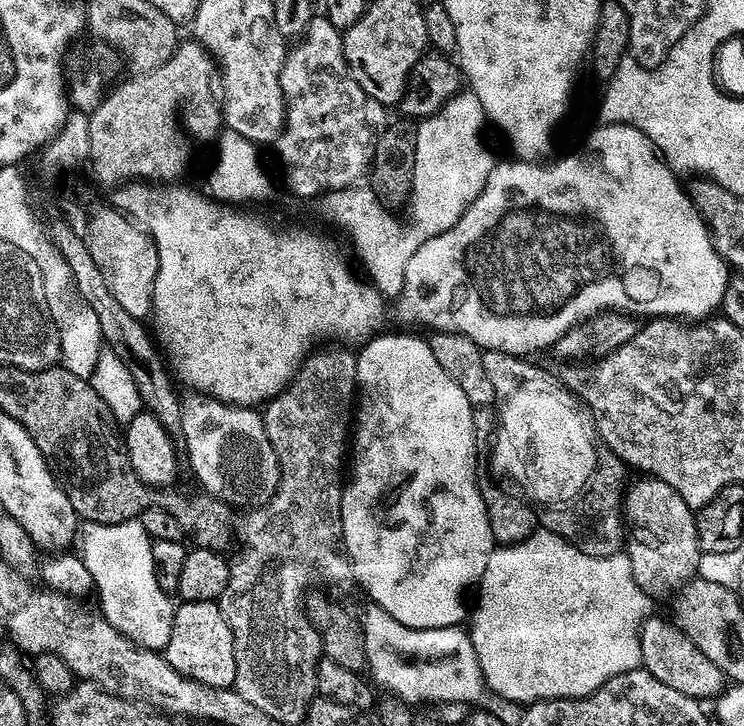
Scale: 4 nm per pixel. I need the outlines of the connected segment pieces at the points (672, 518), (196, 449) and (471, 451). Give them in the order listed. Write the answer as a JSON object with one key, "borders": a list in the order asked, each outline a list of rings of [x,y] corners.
{"borders":[[[[651,474],[640,479],[644,480],[636,480],[633,484],[631,481],[622,496],[622,524],[626,529],[626,551],[630,558],[630,570],[634,570],[634,582],[642,586],[649,598],[664,595],[667,597],[698,573],[701,551],[696,533],[696,518],[693,509],[688,508],[680,495],[670,486],[666,486],[666,482]]],[[[188,390],[180,399],[182,448],[188,451],[186,464],[192,467],[201,489],[229,506],[247,510],[272,499],[280,486],[280,467],[264,433],[264,417],[255,407],[226,404]]],[[[392,332],[389,336],[385,334],[377,334],[363,345],[364,349],[359,349],[356,358],[356,382],[358,385],[358,407],[354,412],[354,435],[350,440],[350,471],[346,476],[344,485],[344,493],[342,494],[342,502],[340,503],[340,513],[342,514],[342,530],[344,531],[343,551],[346,553],[350,561],[350,576],[354,581],[360,583],[362,591],[368,595],[367,599],[373,604],[382,606],[382,610],[386,610],[386,614],[390,614],[390,618],[394,618],[398,622],[402,622],[402,626],[407,628],[454,628],[463,625],[466,620],[466,608],[464,612],[464,591],[468,587],[475,585],[482,578],[482,574],[486,570],[486,562],[490,562],[490,554],[494,547],[494,541],[491,536],[490,518],[486,514],[486,506],[484,499],[480,493],[480,482],[478,479],[478,471],[476,472],[476,455],[478,449],[476,446],[476,431],[474,430],[474,414],[470,398],[466,398],[466,394],[462,394],[462,386],[458,386],[458,382],[454,382],[454,378],[450,378],[450,374],[446,374],[446,370],[442,370],[442,366],[438,366],[438,358],[434,358],[434,350],[430,350],[427,339],[420,336],[407,336],[404,332]]]]}

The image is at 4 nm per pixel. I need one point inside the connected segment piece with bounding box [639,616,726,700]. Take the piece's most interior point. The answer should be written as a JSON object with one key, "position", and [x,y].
{"position":[667,654]}

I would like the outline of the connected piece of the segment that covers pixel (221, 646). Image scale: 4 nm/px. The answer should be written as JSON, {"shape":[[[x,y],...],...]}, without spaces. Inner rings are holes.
{"shape":[[[214,600],[184,602],[173,611],[170,642],[162,649],[162,654],[182,674],[199,684],[211,688],[232,688],[236,683],[234,666],[234,638],[219,603]]]}

